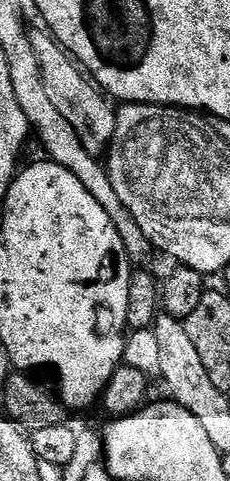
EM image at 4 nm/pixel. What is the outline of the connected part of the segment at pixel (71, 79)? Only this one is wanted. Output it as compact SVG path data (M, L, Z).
M48 31L30 32L31 47L35 47L35 59L39 59L39 71L43 79L43 91L47 91L51 104L59 110L59 115L75 127L83 147L92 157L100 158L113 141L116 127L117 109L110 98L86 74L80 65L62 49L57 38Z

